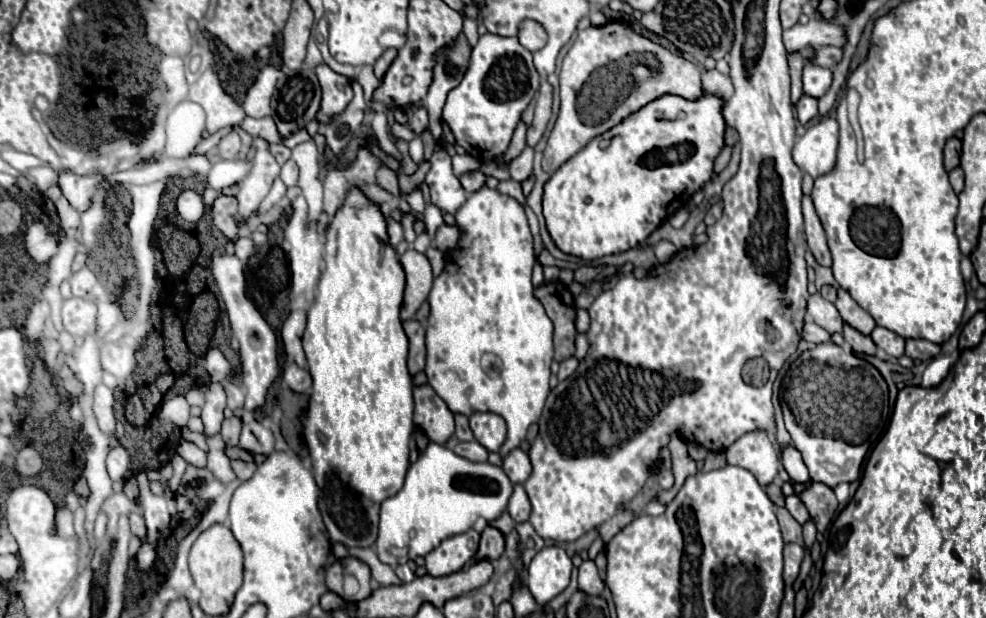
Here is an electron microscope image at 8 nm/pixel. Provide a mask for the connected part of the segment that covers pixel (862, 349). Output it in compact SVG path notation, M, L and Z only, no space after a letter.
M843 324L843 336L857 354L875 354L875 344L871 336L865 336L855 328L849 328L849 324Z

